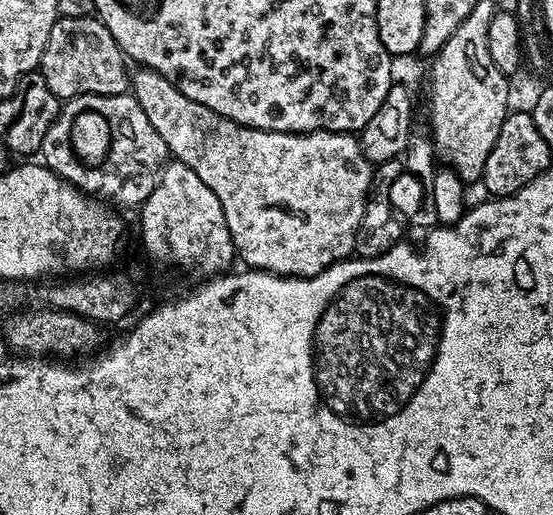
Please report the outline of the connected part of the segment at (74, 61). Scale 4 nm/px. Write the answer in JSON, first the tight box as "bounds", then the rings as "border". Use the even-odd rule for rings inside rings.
{"bounds":[40,17,131,100],"border":[[[97,17],[61,18],[52,25],[52,33],[48,33],[48,45],[44,45],[40,70],[44,81],[48,81],[48,89],[58,95],[59,100],[74,99],[78,95],[124,95],[127,94],[131,72],[126,71],[128,60],[116,45],[112,33]]]}

